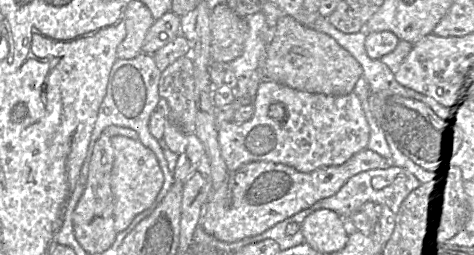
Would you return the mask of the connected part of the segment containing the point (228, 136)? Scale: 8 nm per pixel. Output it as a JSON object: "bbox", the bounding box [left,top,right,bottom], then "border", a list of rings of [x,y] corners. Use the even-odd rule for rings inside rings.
{"bbox":[218,79,369,173],"border":[[[263,79],[258,85],[253,106],[253,117],[247,122],[218,124],[221,154],[231,173],[256,161],[284,164],[308,173],[320,167],[342,164],[367,148],[369,126],[354,92],[347,95],[316,94]],[[274,103],[285,107],[287,115],[283,121],[269,116],[269,108]]]}

